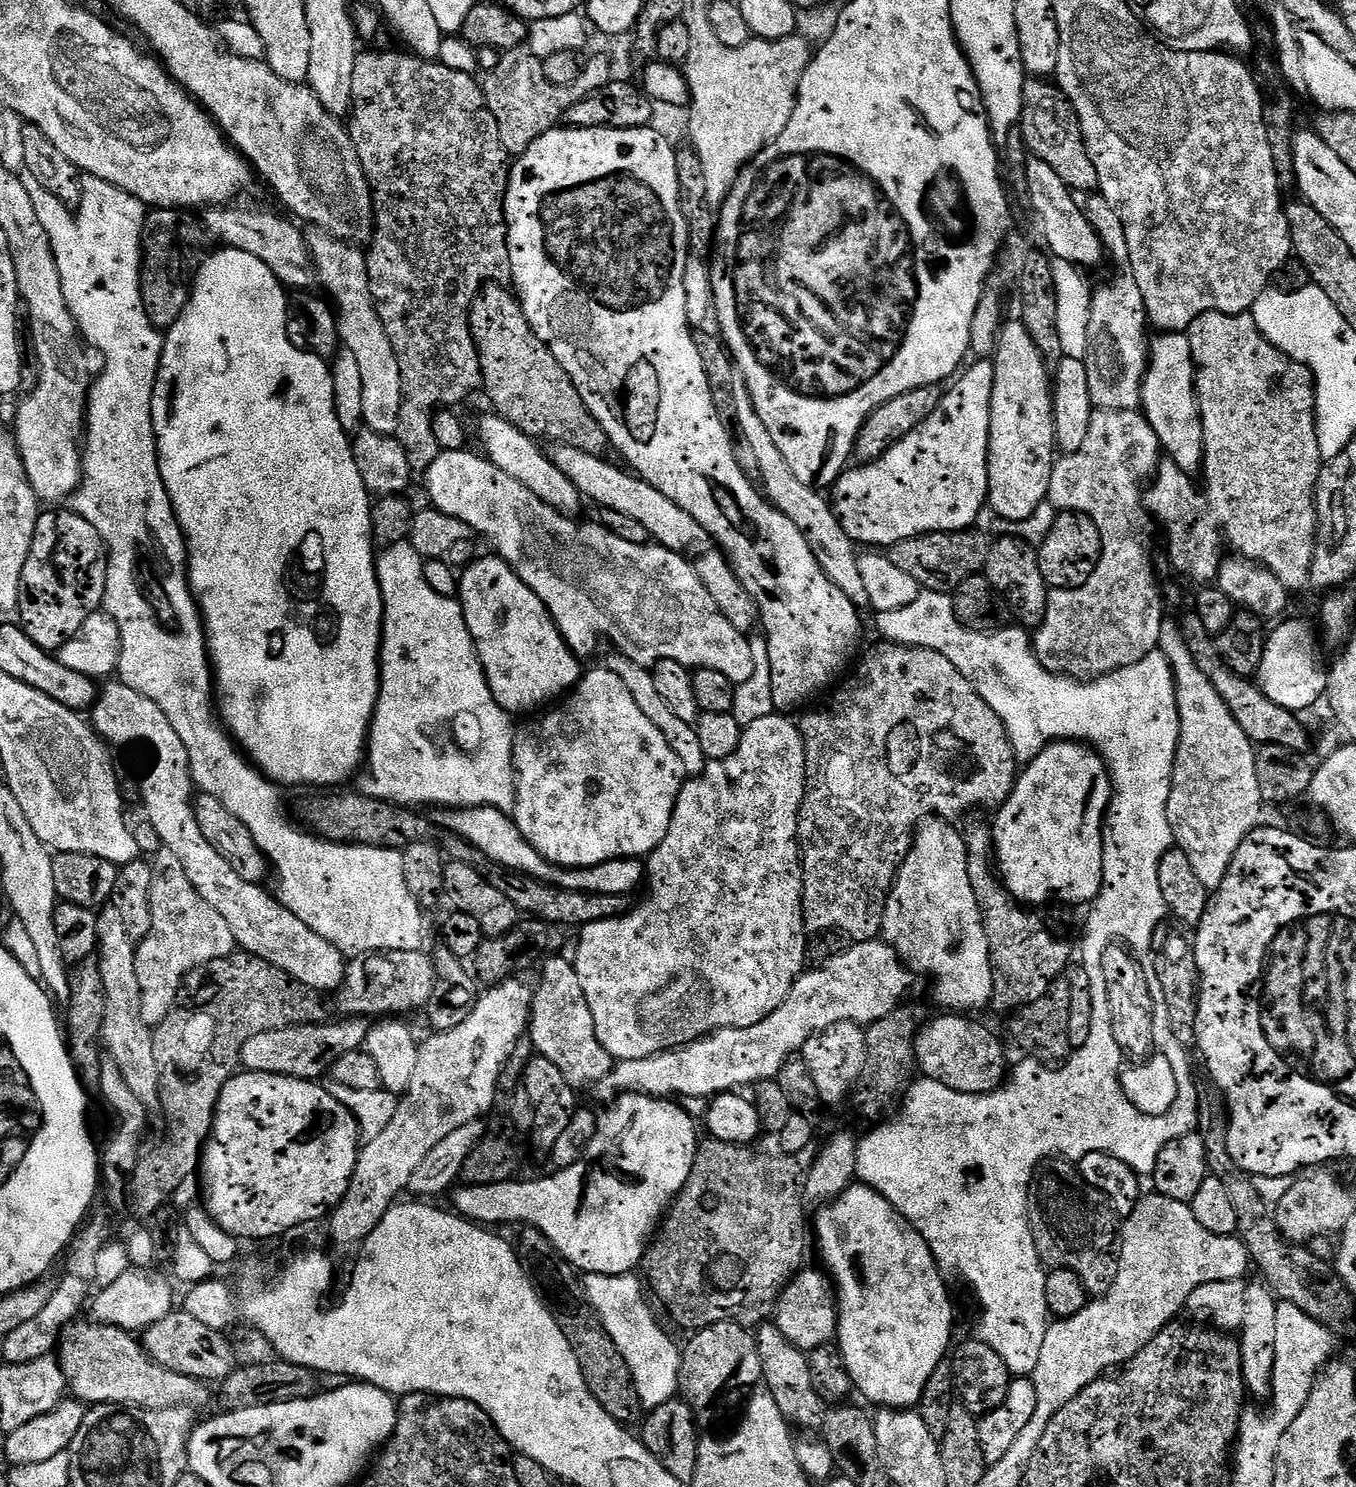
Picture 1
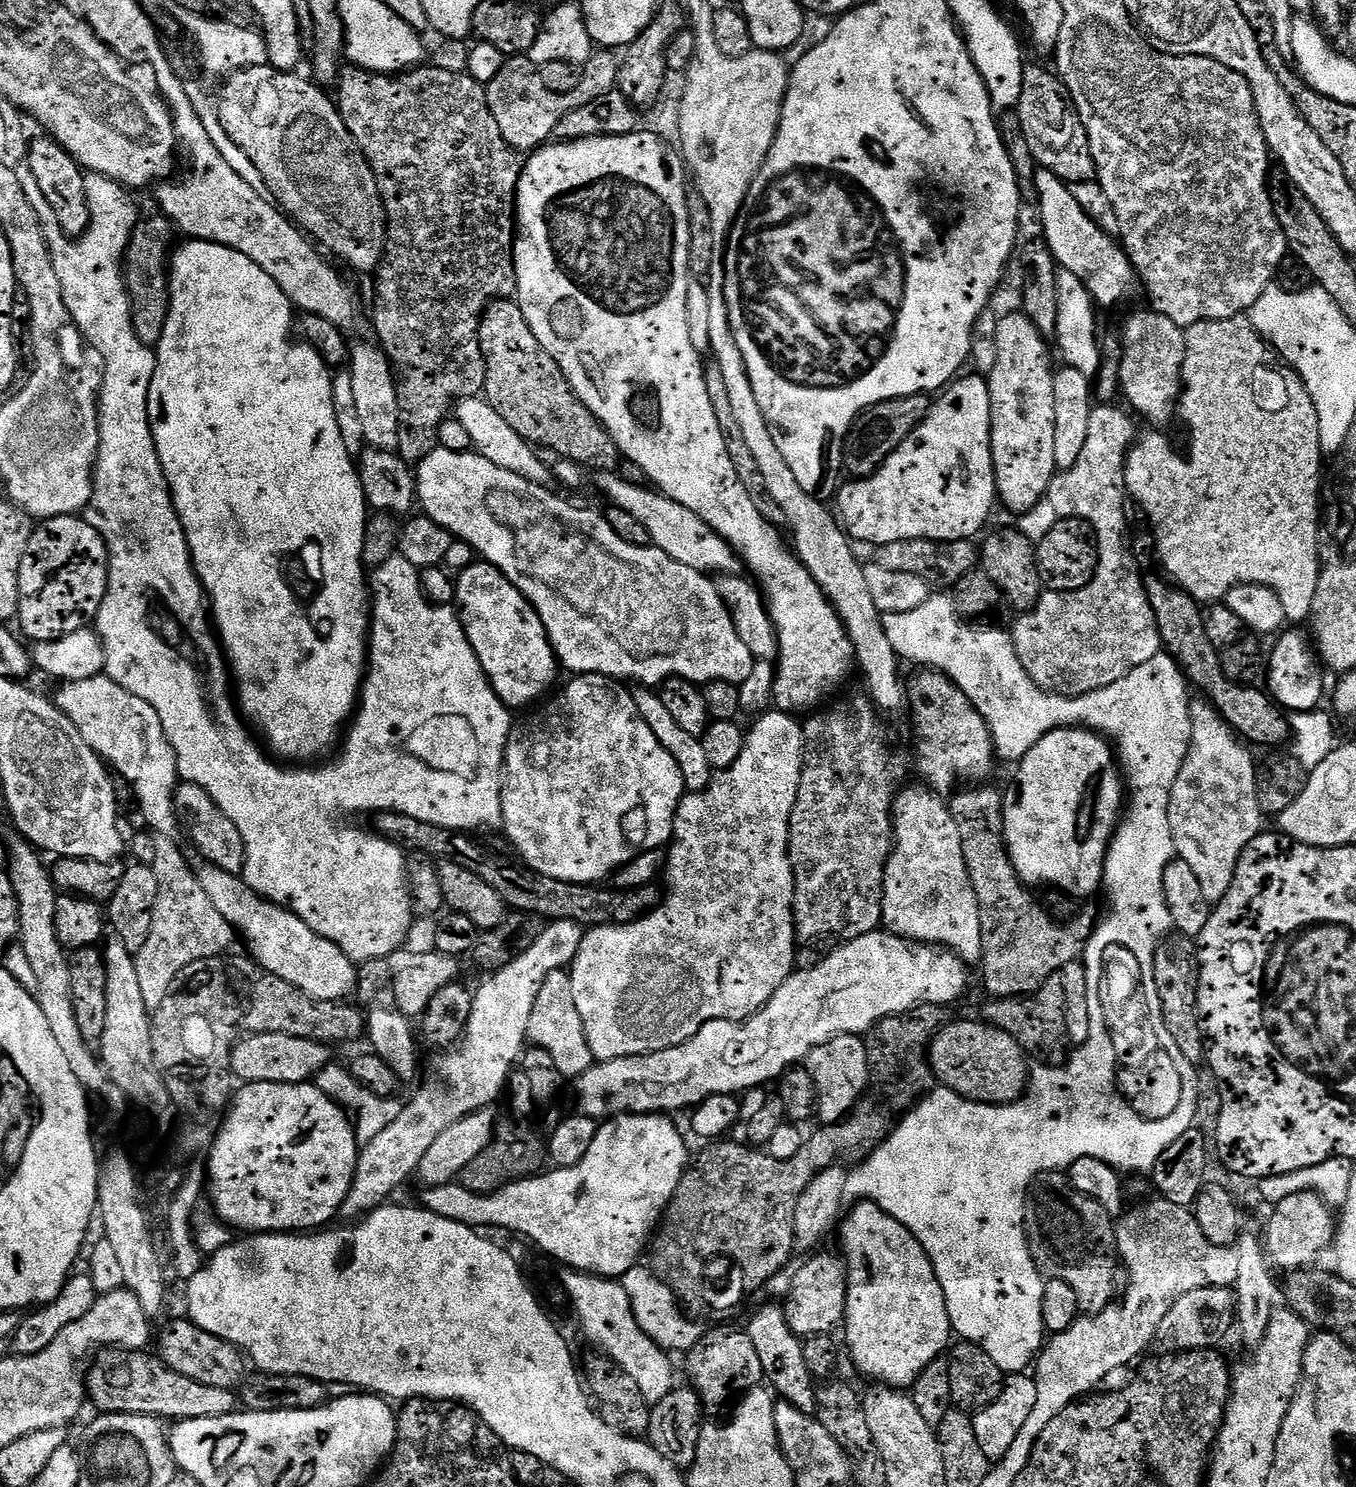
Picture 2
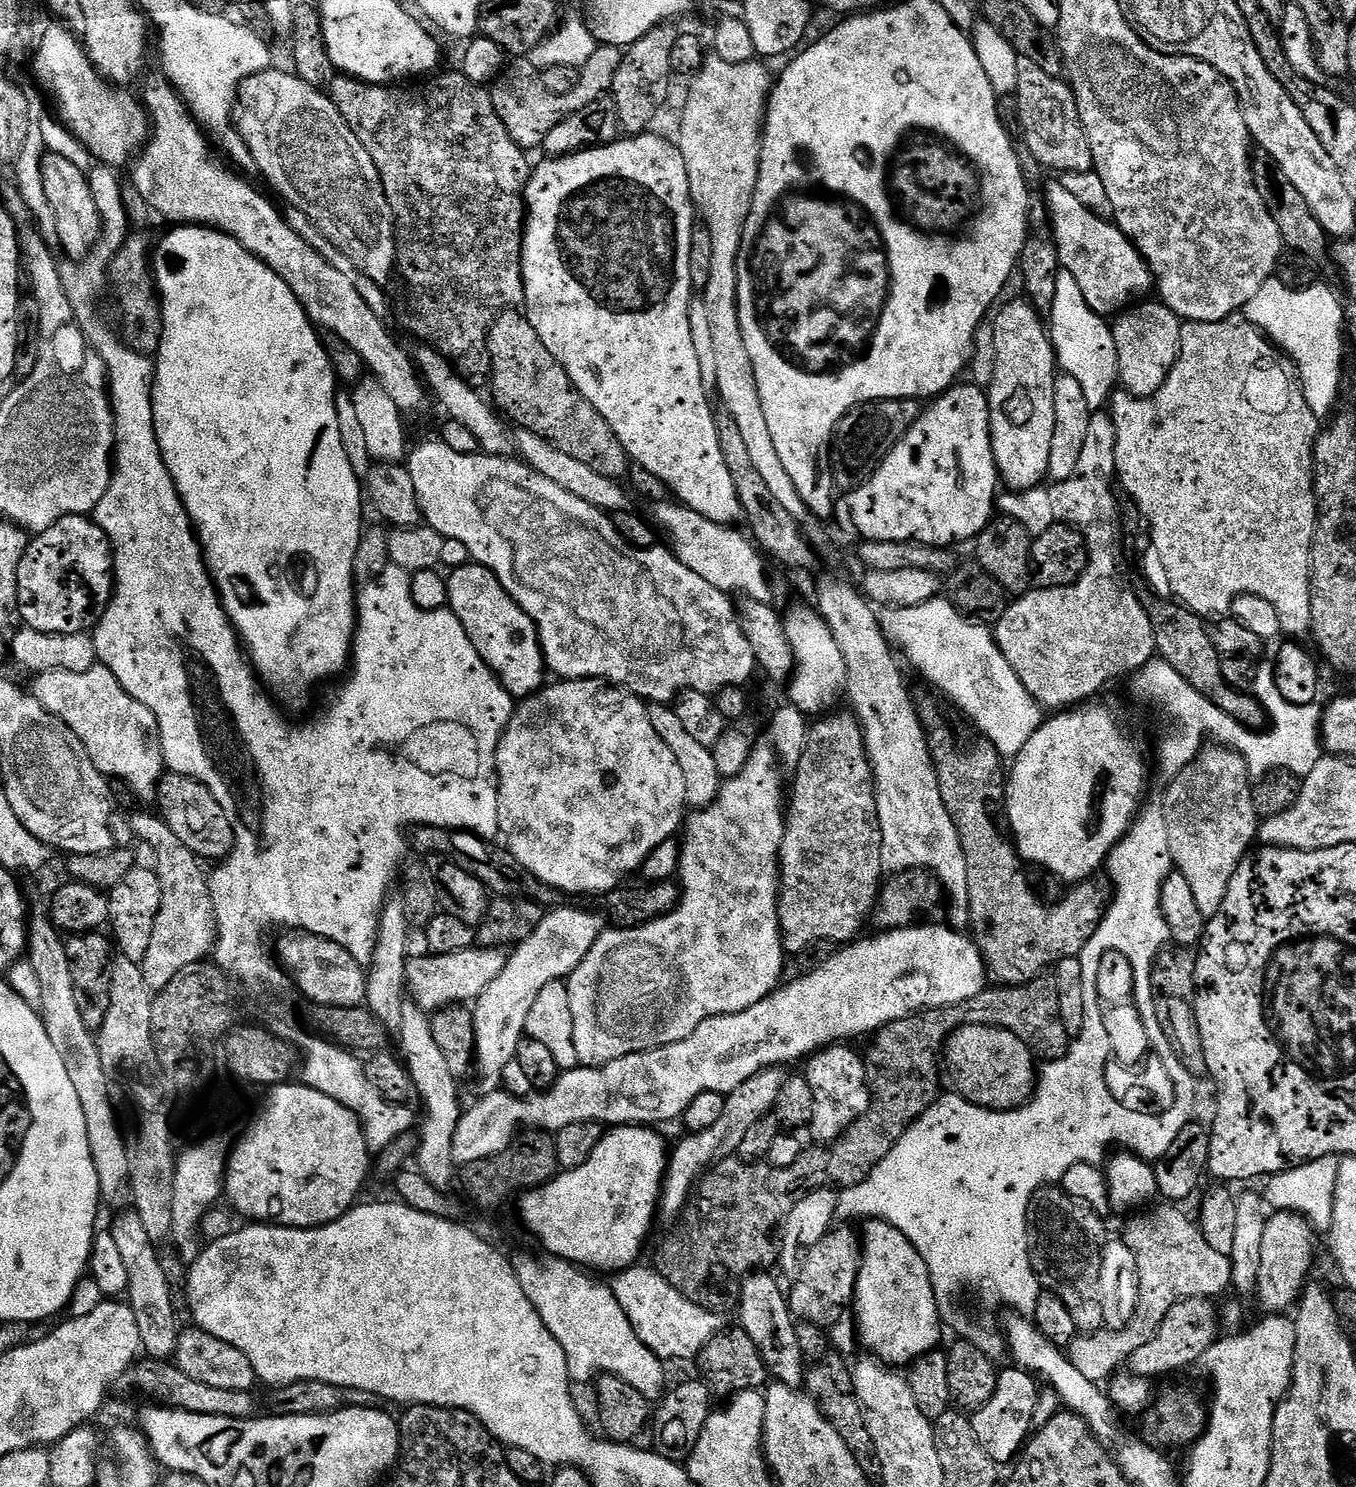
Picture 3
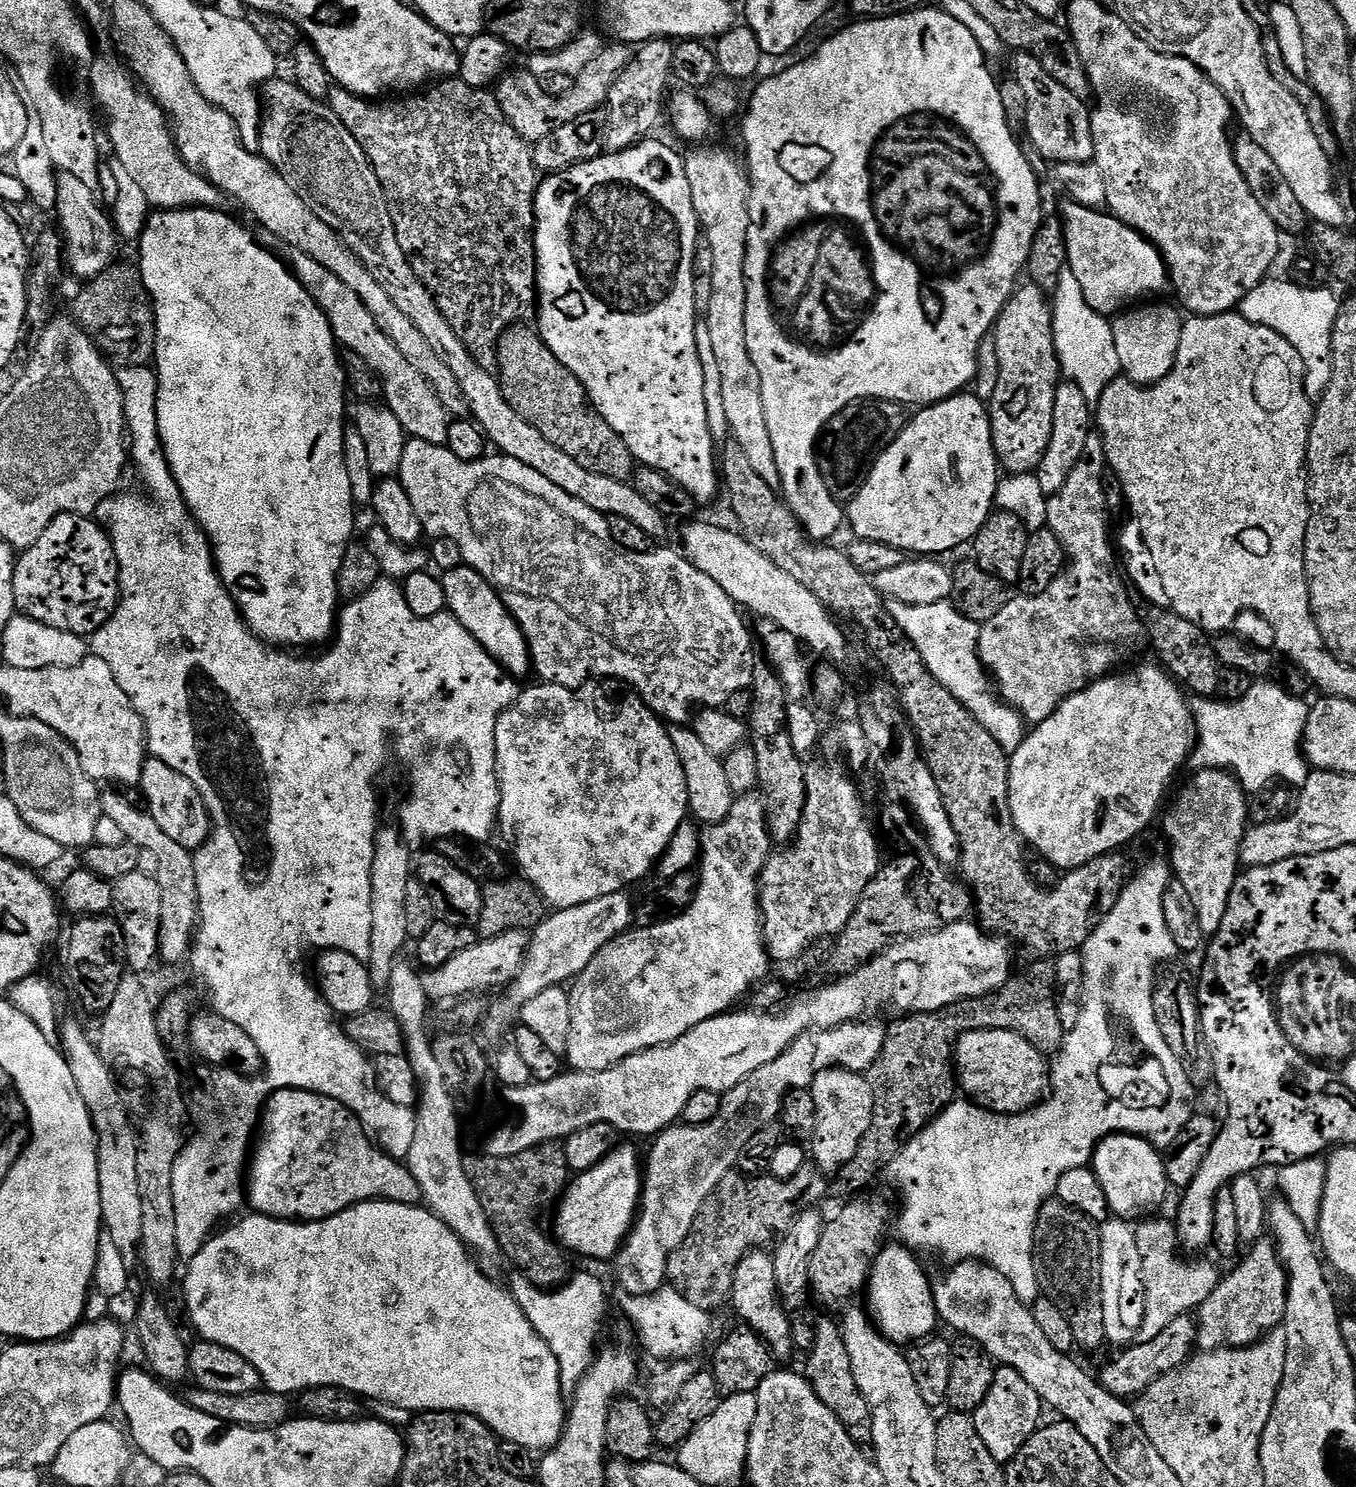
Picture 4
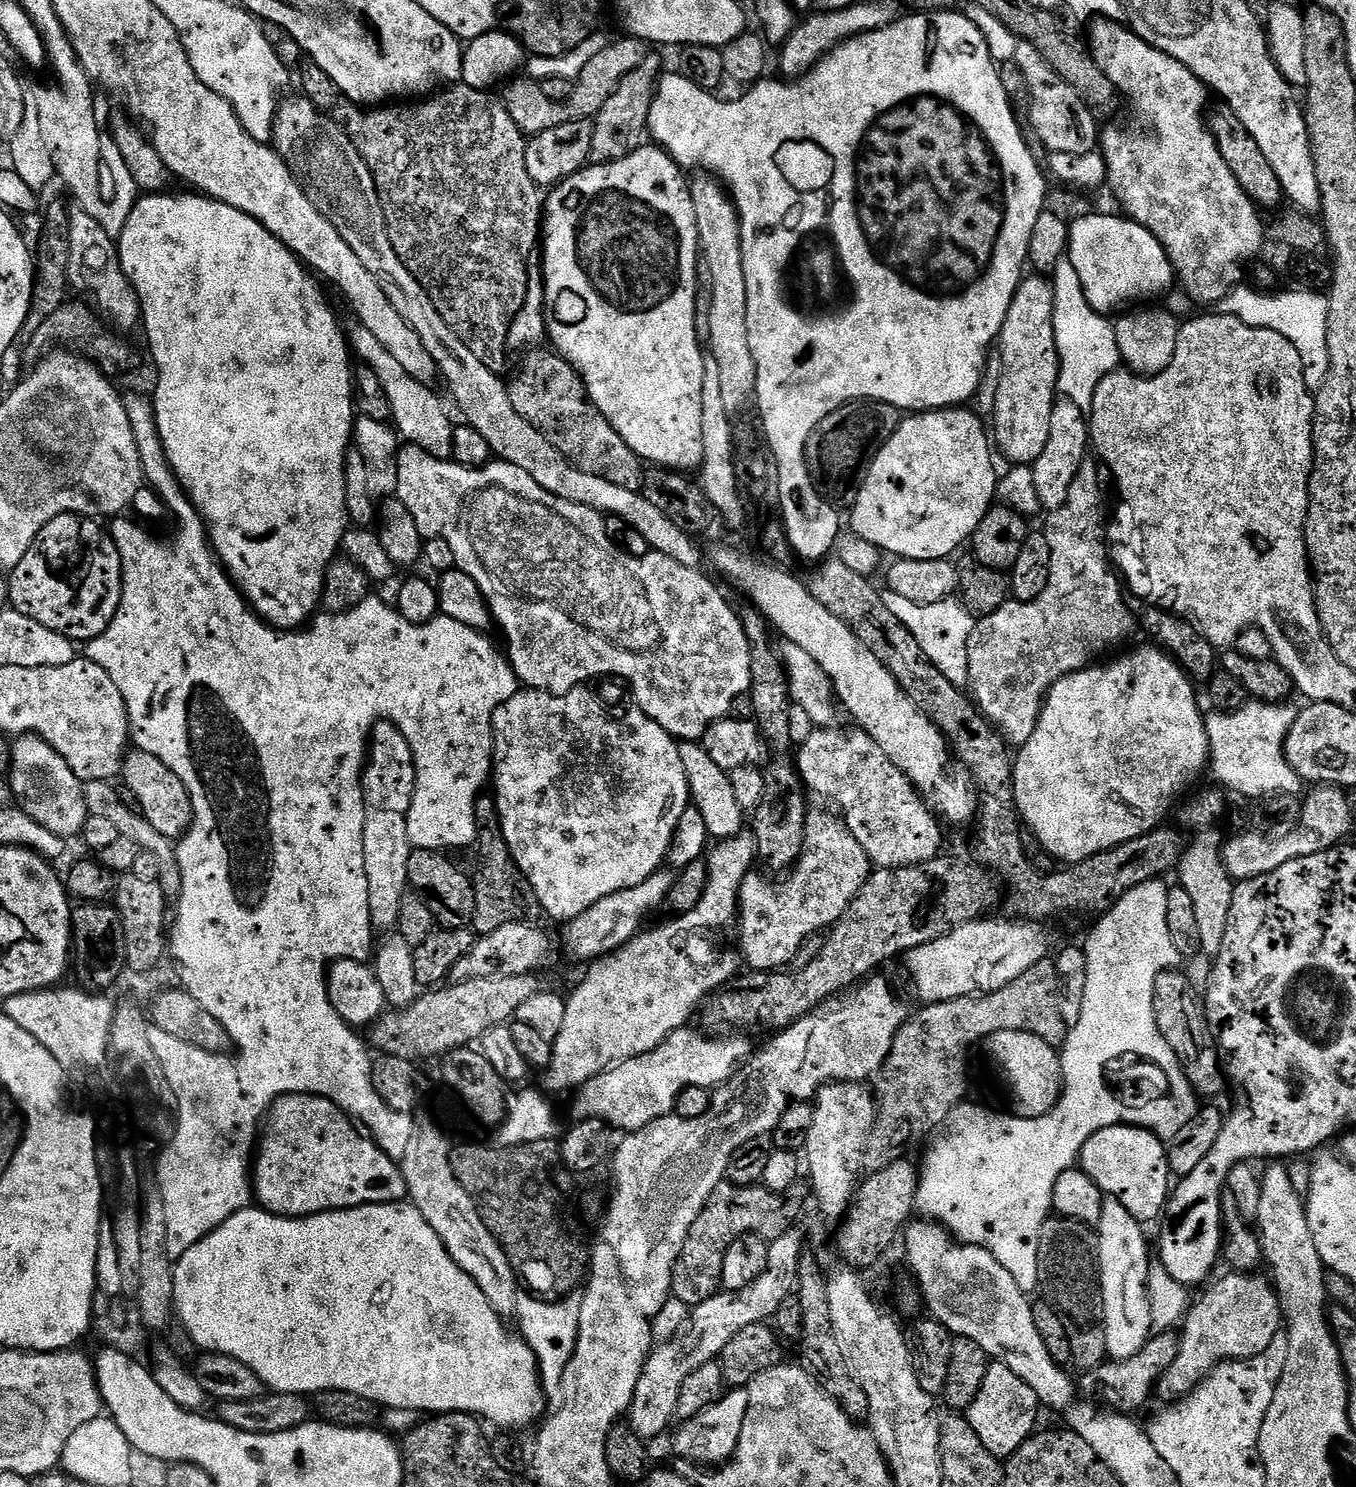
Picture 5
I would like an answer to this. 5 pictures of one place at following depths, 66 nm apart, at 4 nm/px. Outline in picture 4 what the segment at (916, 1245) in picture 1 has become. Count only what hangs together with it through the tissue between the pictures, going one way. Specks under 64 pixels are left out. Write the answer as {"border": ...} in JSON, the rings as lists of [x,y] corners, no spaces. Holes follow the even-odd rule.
{"border":[[[888,1242],[881,1247],[879,1254],[872,1261],[872,1272],[868,1275],[867,1311],[879,1328],[880,1335],[897,1346],[911,1346],[928,1339],[937,1331],[938,1317],[932,1293],[933,1281],[930,1276],[928,1280],[919,1258],[921,1259],[913,1249],[903,1243]]]}

